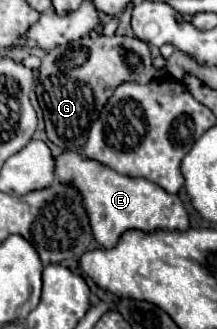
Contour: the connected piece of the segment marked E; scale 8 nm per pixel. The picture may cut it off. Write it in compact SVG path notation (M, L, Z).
M66 151L56 159L56 175L62 183L74 185L82 197L90 217L94 239L104 247L116 247L118 239L130 231L186 231L190 227L188 213L178 195L164 191L160 185L140 179L140 177L126 177L110 167L104 167L92 159L86 159L78 151Z

